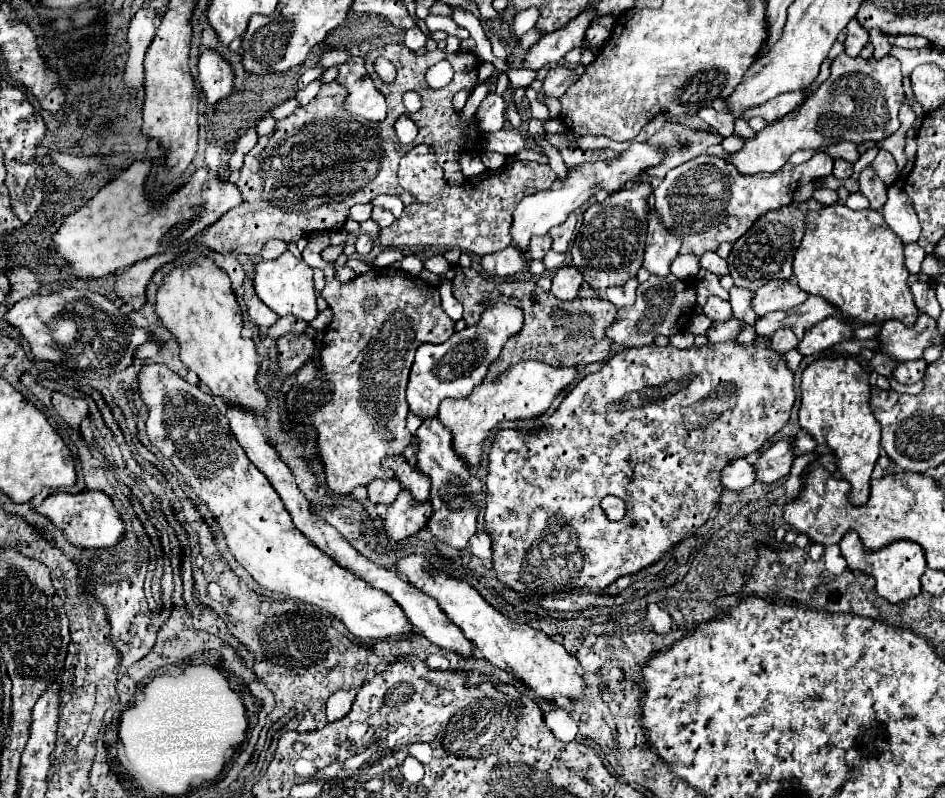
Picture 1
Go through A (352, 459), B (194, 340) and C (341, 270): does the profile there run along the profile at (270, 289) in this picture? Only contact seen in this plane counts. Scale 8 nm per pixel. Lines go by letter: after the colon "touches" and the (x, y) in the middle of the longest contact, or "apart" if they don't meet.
A: touches (306, 264)
B: apart
C: apart

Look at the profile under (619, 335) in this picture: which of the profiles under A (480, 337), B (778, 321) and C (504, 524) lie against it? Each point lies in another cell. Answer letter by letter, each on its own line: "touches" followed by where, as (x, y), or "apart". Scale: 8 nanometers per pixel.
A: apart
B: apart
C: touches (639, 346)

